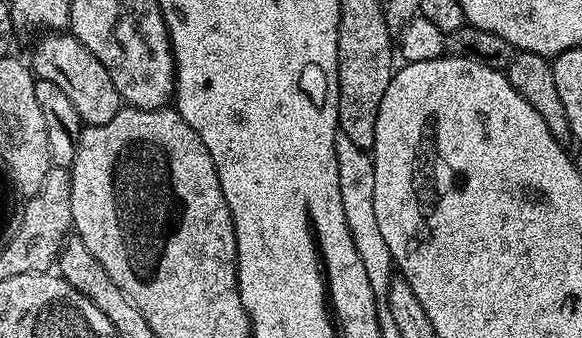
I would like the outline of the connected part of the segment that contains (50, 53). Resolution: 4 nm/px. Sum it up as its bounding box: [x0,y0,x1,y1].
[30,30,122,126]

